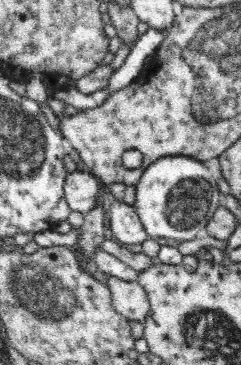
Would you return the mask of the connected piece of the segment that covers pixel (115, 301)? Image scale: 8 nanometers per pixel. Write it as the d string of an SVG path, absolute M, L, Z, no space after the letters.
M110 276L106 285L111 293L113 308L130 321L139 321L144 324L150 302L146 290L138 281L126 281Z

